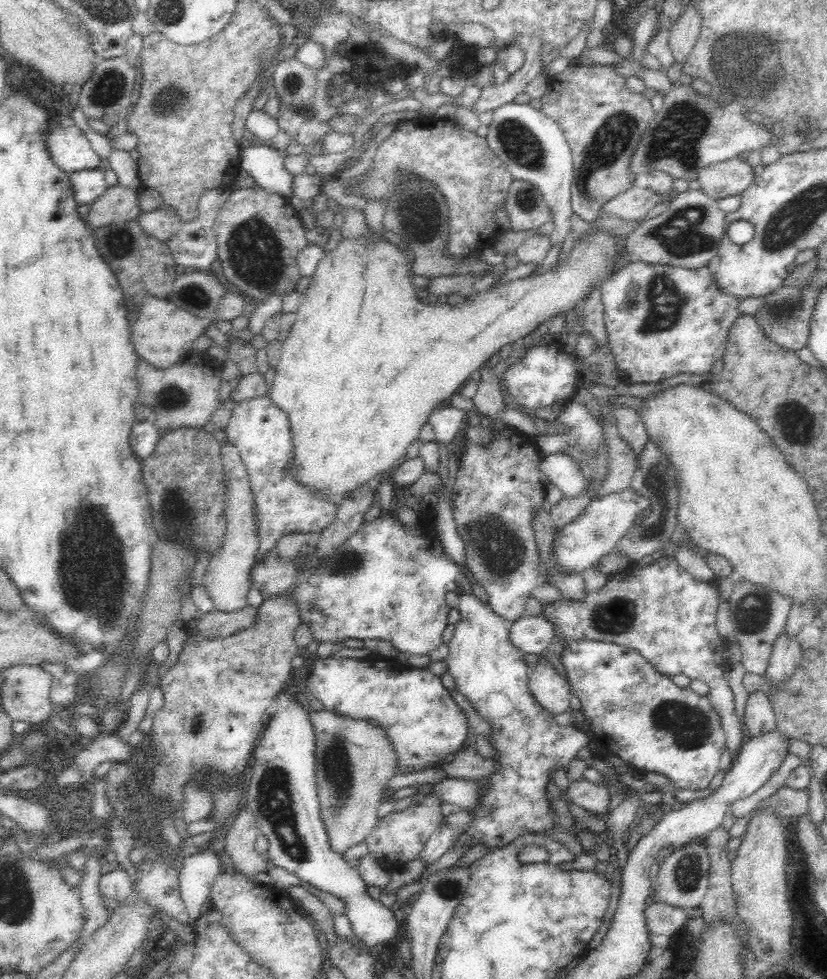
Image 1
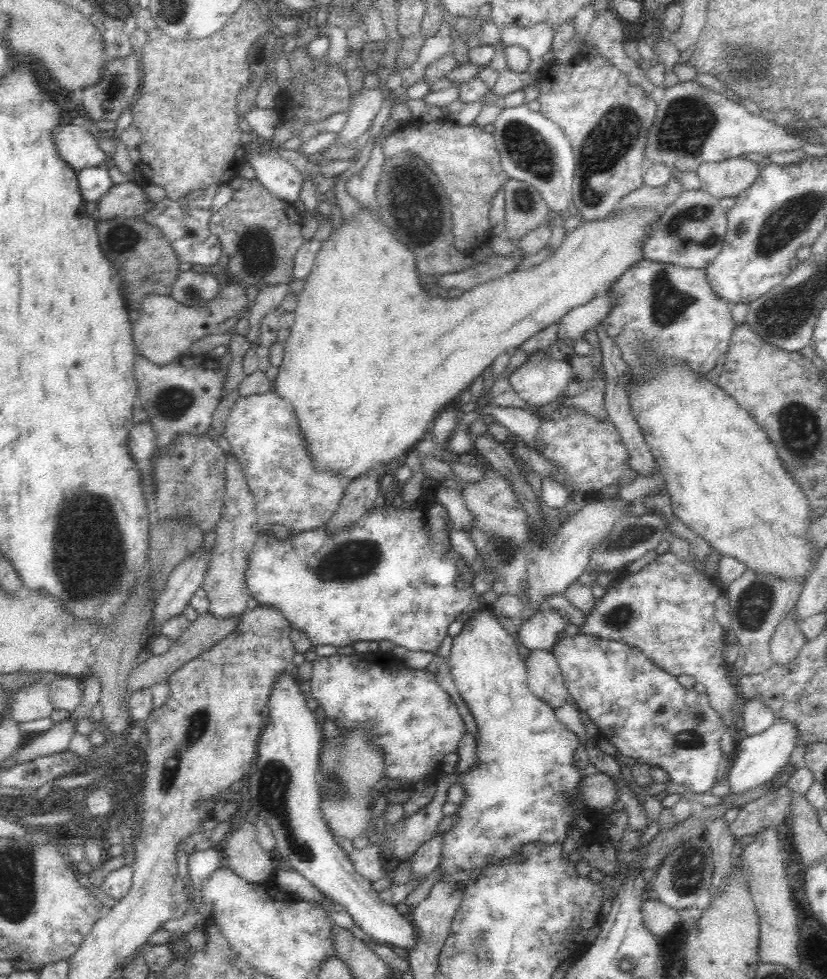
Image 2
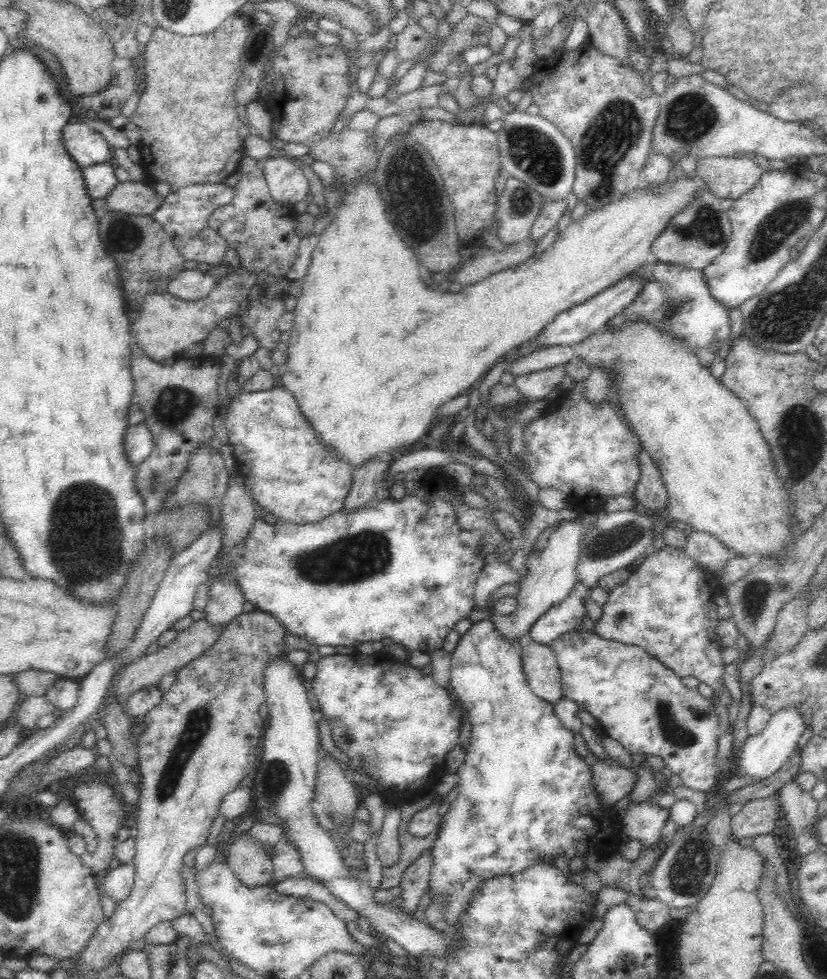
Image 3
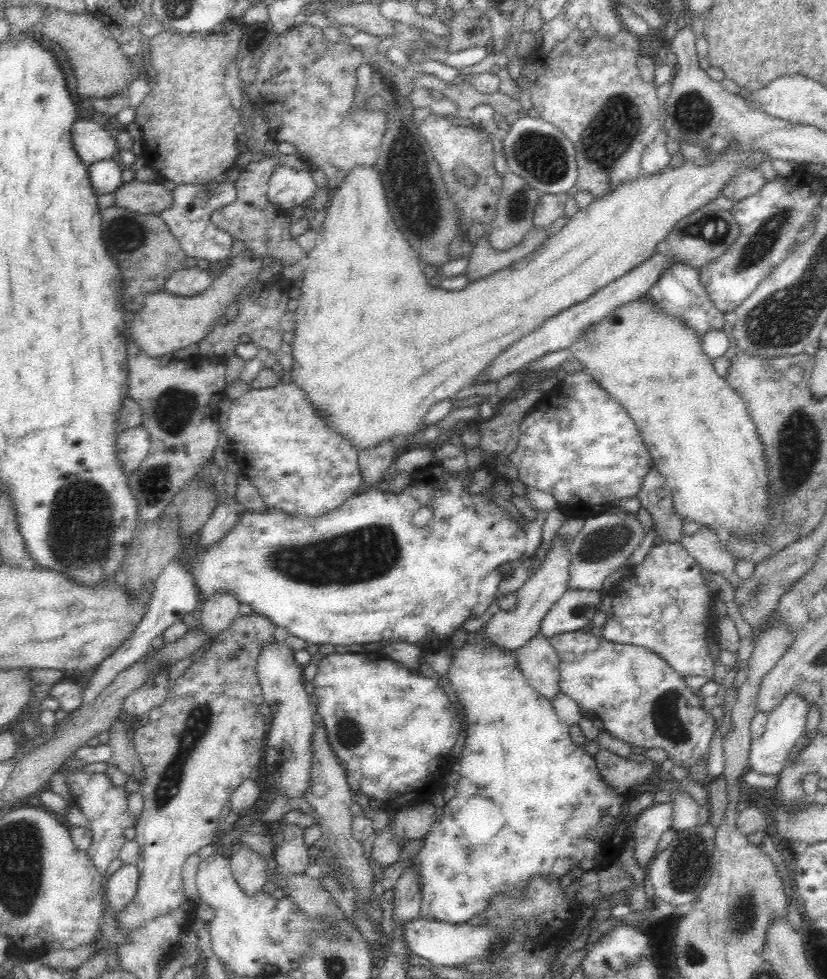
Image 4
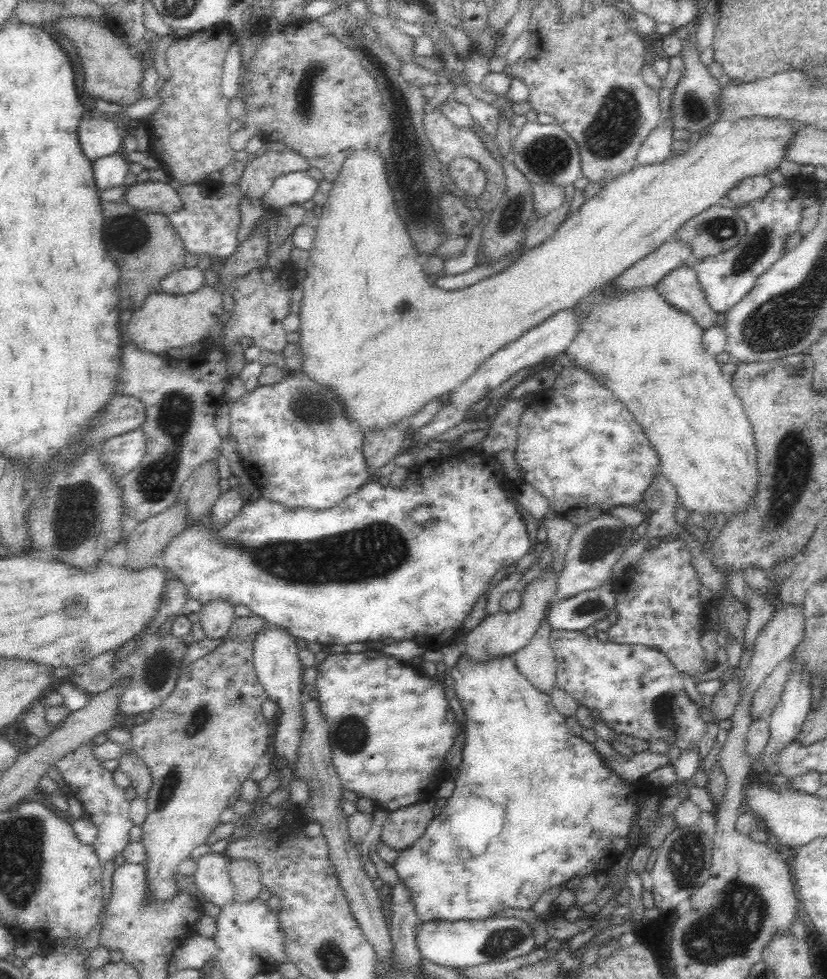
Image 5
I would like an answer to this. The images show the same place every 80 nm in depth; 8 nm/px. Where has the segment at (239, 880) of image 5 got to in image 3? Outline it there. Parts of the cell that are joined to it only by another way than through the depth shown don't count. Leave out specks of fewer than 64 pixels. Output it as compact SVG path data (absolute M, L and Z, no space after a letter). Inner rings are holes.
M247 830L230 844L226 862L248 888L271 882L273 862L261 842Z

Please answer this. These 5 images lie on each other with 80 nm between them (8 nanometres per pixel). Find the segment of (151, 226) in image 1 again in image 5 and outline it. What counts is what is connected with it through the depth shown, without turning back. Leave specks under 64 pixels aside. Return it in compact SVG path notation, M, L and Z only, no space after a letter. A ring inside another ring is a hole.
M207 181L196 185L181 185L176 193L182 201L182 208L166 214L174 231L178 233L188 254L206 255L212 260L220 257L228 259L238 246L238 225L240 211L238 206L242 197L236 183Z

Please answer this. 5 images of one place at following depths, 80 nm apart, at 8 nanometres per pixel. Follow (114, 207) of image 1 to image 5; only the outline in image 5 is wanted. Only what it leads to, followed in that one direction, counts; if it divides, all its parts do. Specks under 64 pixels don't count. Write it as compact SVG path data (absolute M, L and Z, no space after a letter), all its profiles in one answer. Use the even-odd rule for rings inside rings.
M150 180L125 186L121 200L138 210L161 215L182 208L182 201L170 183Z

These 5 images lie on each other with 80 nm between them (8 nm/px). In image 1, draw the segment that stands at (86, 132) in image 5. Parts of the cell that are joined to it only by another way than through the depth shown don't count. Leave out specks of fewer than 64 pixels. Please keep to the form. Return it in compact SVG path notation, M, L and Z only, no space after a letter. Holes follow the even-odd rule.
M75 125L47 131L44 147L56 168L65 173L95 169L100 164L100 157L92 149L83 130Z

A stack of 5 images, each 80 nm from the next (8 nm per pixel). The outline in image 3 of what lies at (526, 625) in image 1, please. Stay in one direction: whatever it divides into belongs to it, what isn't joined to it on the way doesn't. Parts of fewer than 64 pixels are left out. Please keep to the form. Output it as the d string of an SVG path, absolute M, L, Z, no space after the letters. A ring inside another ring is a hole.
M578 581L572 593L562 602L551 606L532 624L529 634L534 643L550 645L562 633L568 632L580 625L580 620L586 616L586 609L582 603L589 596L589 588Z

